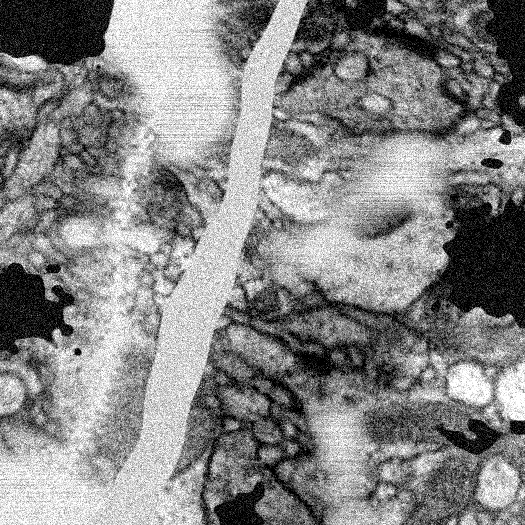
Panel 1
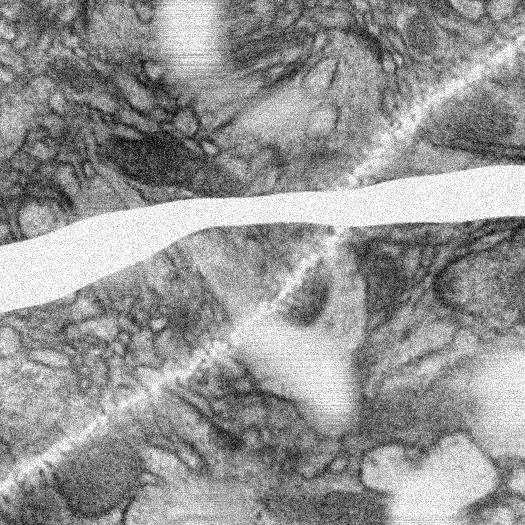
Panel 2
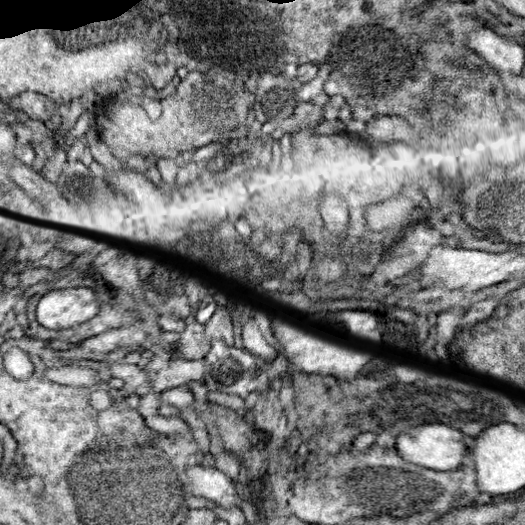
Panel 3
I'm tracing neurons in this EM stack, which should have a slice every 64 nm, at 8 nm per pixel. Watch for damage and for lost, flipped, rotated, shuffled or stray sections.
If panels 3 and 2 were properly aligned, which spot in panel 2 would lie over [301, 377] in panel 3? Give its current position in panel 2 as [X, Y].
[272, 400]

